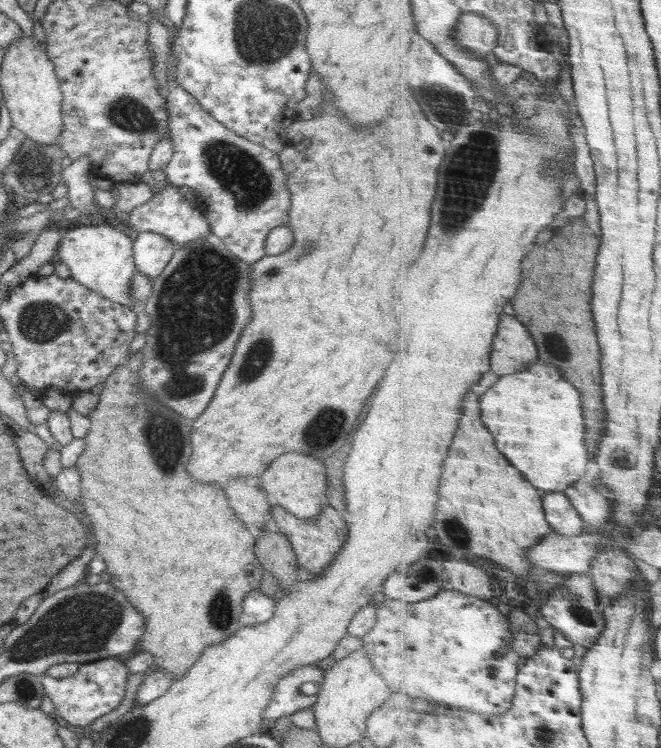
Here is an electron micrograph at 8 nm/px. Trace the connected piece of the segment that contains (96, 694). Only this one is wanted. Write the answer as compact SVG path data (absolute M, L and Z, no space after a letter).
M118 656L82 663L70 678L54 678L45 674L40 678L45 696L49 696L52 700L55 714L59 716L60 721L77 730L88 730L97 718L110 714L120 706L126 692L128 673L125 662Z

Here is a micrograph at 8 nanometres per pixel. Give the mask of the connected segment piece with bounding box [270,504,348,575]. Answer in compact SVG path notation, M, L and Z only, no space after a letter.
M272 504L270 519L275 522L278 531L288 537L297 556L300 568L309 570L312 575L323 573L325 568L334 560L340 547L347 541L347 524L339 511L329 504L324 505L320 509L320 514L315 516L315 519L308 520L294 516L280 505Z

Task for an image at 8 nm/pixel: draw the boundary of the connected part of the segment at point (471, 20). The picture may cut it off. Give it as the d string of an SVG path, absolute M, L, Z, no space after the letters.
M466 13L456 25L455 40L480 56L493 56L499 45L499 28L491 18L477 13Z

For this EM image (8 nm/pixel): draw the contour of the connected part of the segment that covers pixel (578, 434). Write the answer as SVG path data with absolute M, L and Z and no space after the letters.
M539 359L520 374L500 378L498 384L484 394L484 420L492 432L496 432L500 450L528 476L528 480L532 480L532 484L546 492L565 493L584 479L592 460L592 452L584 436L589 428L582 400L580 389L564 378L560 367Z

